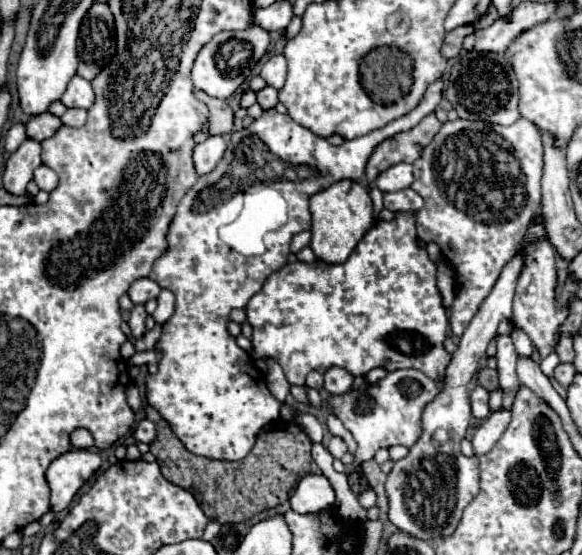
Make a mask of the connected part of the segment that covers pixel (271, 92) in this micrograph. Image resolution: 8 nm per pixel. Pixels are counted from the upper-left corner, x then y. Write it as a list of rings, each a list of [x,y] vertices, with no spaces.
[[[265,86],[263,90],[259,90],[259,92],[257,92],[257,102],[263,106],[263,110],[275,108],[275,104],[279,102],[277,94],[279,94],[279,92],[277,92],[275,88],[271,88],[271,86]]]

